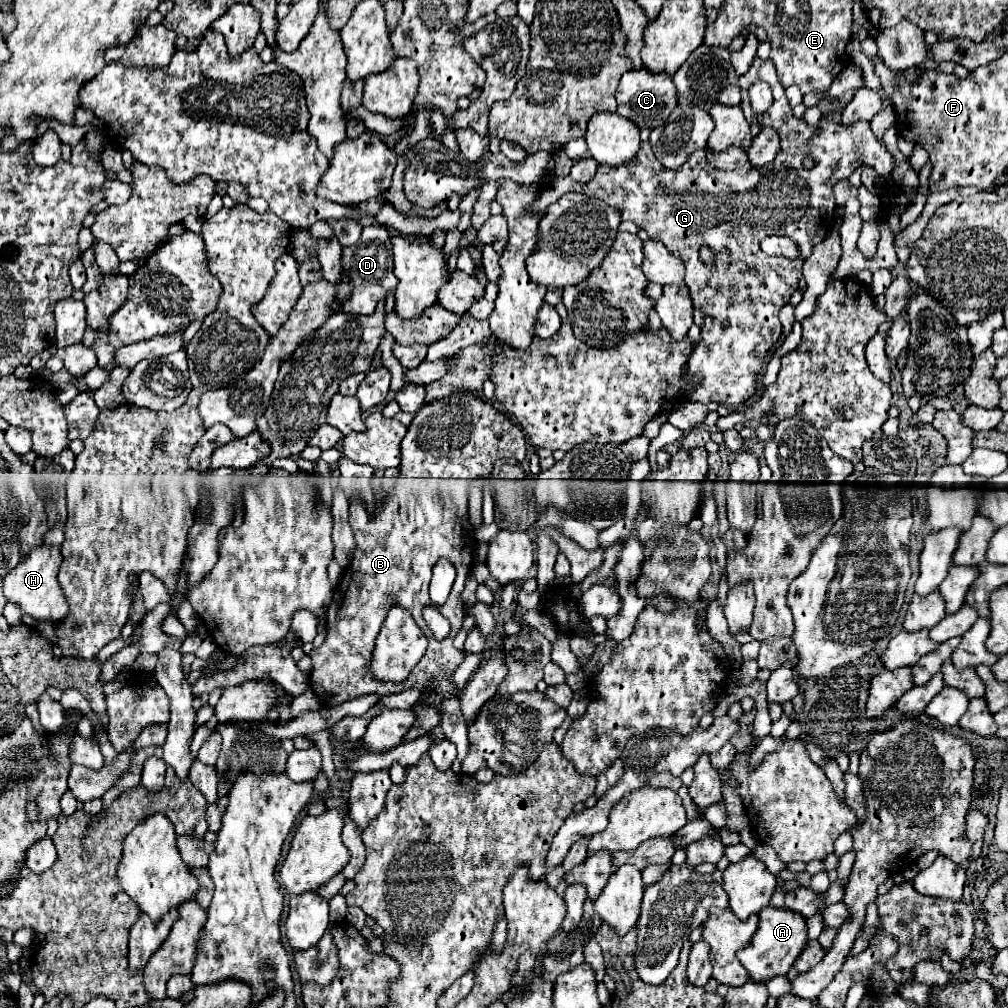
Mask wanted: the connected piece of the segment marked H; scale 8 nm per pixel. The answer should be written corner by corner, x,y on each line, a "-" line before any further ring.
42,544
40,548
30,550
30,554
26,558
22,558
22,562
10,570
10,574
6,574
4,580
4,594
10,602
20,604
24,614
34,616
36,620
44,622
44,620
62,620
68,614
68,602
62,596
62,590
58,586
58,566
62,562
62,554
58,546
46,546

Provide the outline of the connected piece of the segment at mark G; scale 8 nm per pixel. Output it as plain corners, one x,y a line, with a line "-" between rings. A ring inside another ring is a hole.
754,56
750,70
740,76
740,88
742,88
742,104
740,106
744,110
744,116
748,116
750,124
754,124
754,112
750,112
750,102
746,100
750,80
758,76
758,79
766,80
772,88
772,94
774,94
772,108
766,110
764,114
756,116
756,122
762,128
770,126
780,136
780,146
782,148
780,148
778,156
774,158
774,162
770,166
764,166
764,168
752,168
750,164
720,166
720,154
716,154
712,150
698,150
698,152
690,154
688,162
682,164
678,170
668,170
656,160
650,144
642,142
640,152
630,162
626,162
622,166
600,166
596,176
586,184
574,182
570,178
556,178
554,184
548,186
538,196
538,202
534,202
534,206
530,206
530,210
534,210
534,212
544,212
560,196
564,196
568,192
574,192
574,190
584,192
590,198
602,198
610,206
620,208
622,220
634,222
638,228
646,230
652,240
664,242
664,246
670,252
682,256
682,260
686,264
686,286
690,290
694,308
702,310
704,322
700,326
702,342
690,354
688,364
686,364
686,380
692,386
684,388
680,400
694,400
694,402
702,402
702,404
718,402
718,404
736,406
736,404
748,400
754,394
756,374
760,372
768,350
780,338
780,332
782,332
782,324
778,320
778,310
782,308
782,304
786,304
790,300
792,292
798,288
798,278
802,276
804,258
808,258
812,248
828,236
828,232
834,224
834,216
836,216
836,204
834,204
834,196
832,196
834,182
838,182
842,178
848,178
858,168
858,160
862,160
862,156
858,156
856,150
860,154
868,154
868,164
880,176
890,174
892,168
894,168
892,154
878,144
878,140
872,134
868,122
856,122
856,126
842,126
842,122
824,120
824,124
810,126
806,120
794,118
792,106
788,104
784,88
780,86
775,67
770,62
770,60
760,60
758,56
-
806,154
812,154
814,160
816,160
816,166
812,170
806,170
802,166
802,160
806,158
-
728,196
734,196
732,202
728,200
728,204
734,204
728,210
734,212
732,216
740,216
740,218
722,220
720,224
714,224
714,202
724,202
726,204
-
768,234
782,234
782,236
794,238
802,256
796,258
796,260
788,260
784,256
764,254
760,250
760,242
-
700,246
710,246
714,250
714,254
716,254
716,266
714,268
706,268
698,260
698,248

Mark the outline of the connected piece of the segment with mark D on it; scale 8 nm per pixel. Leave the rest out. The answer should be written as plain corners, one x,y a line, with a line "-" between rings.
364,226
362,236
356,244
342,248
342,266
346,276
352,282
352,294
342,304
342,310
348,314
372,314
376,304
388,296
388,288
396,286
396,276
392,274
392,268
388,272
388,266
392,266
392,250
390,250
390,236
386,230
378,226

